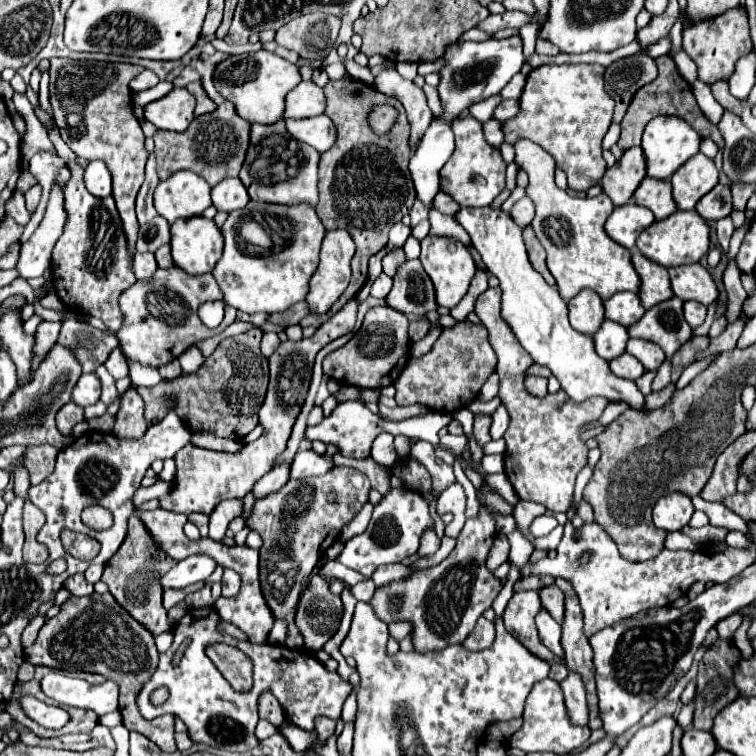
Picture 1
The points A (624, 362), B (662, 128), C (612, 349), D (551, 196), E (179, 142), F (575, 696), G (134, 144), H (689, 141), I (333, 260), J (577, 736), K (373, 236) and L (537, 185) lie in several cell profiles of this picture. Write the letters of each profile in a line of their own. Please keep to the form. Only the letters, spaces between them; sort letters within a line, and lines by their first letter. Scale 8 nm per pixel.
A
B H
C
D L
E
F
G
I
J
K

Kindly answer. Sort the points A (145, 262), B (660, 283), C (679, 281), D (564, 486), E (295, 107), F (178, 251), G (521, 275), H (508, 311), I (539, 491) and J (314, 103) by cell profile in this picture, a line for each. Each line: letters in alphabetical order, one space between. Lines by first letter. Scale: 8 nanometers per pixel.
A
B
C
D I
E J
F
G H

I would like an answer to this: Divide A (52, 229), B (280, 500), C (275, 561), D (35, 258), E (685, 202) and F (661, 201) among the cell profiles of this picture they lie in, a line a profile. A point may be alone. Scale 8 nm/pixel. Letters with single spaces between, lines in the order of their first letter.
A D
B C
E
F

